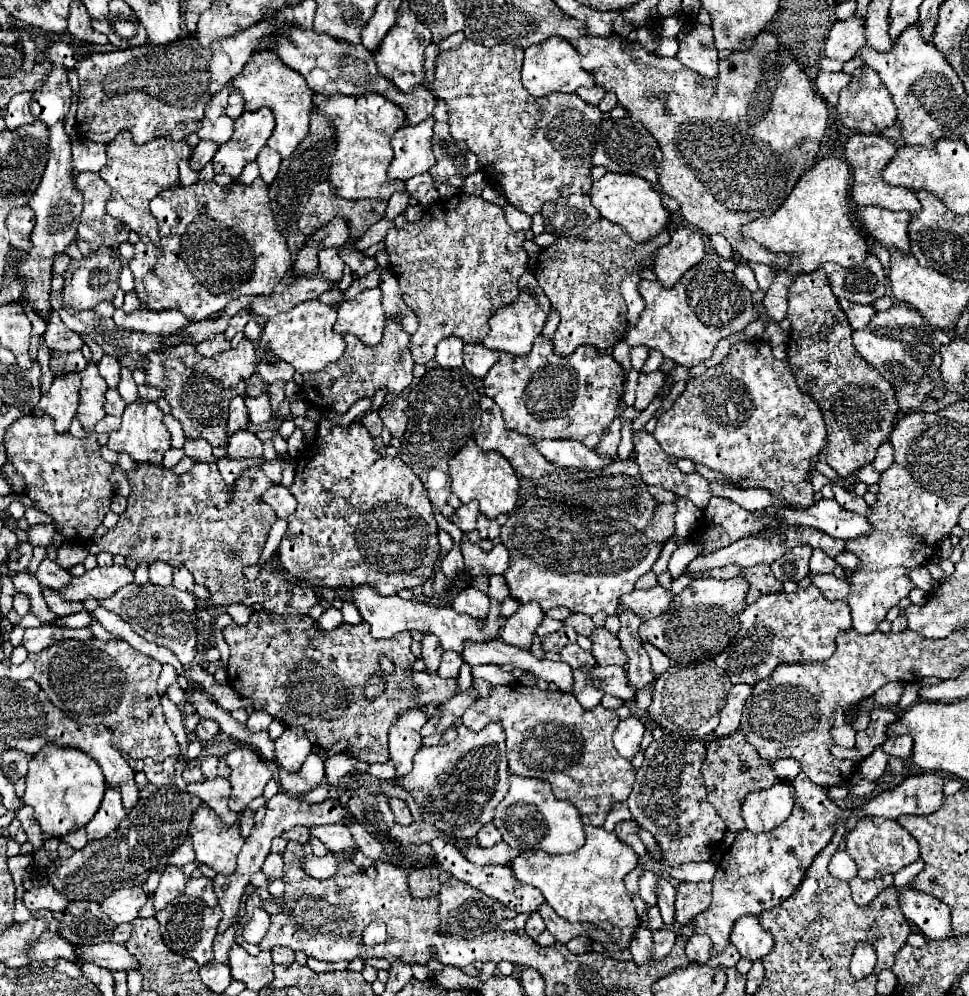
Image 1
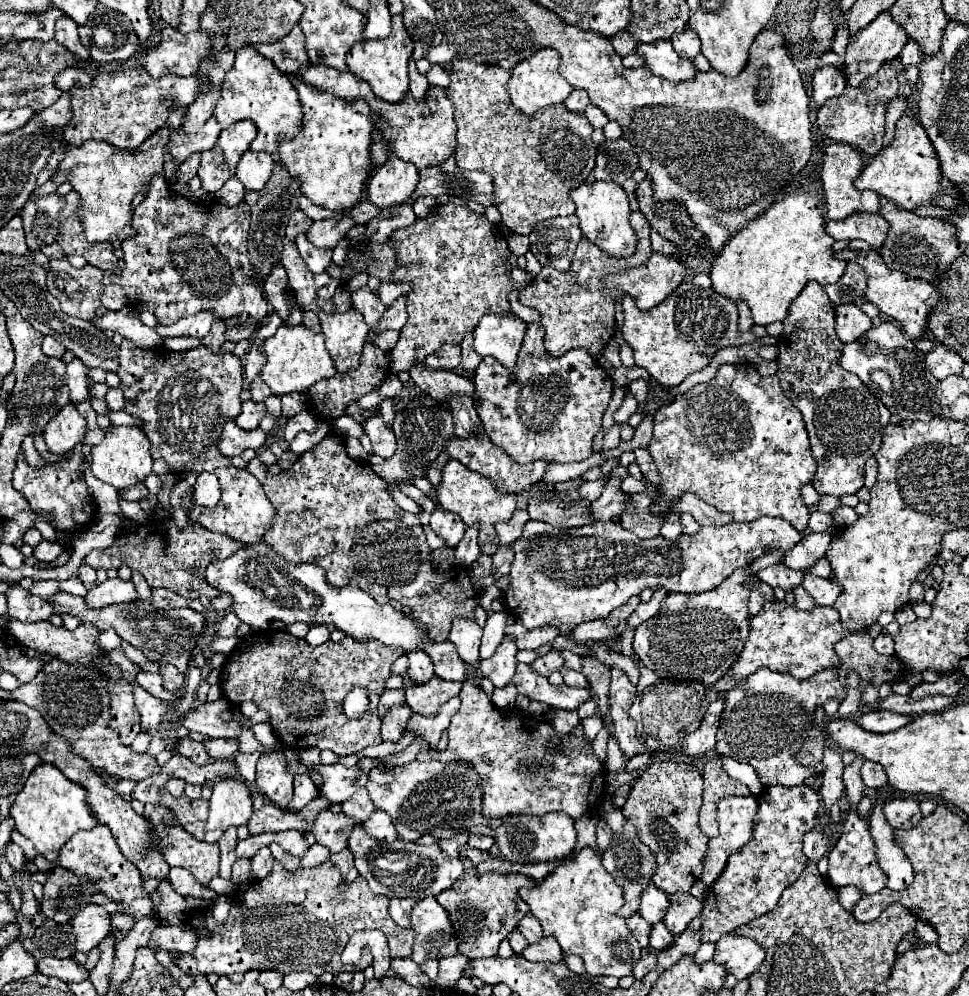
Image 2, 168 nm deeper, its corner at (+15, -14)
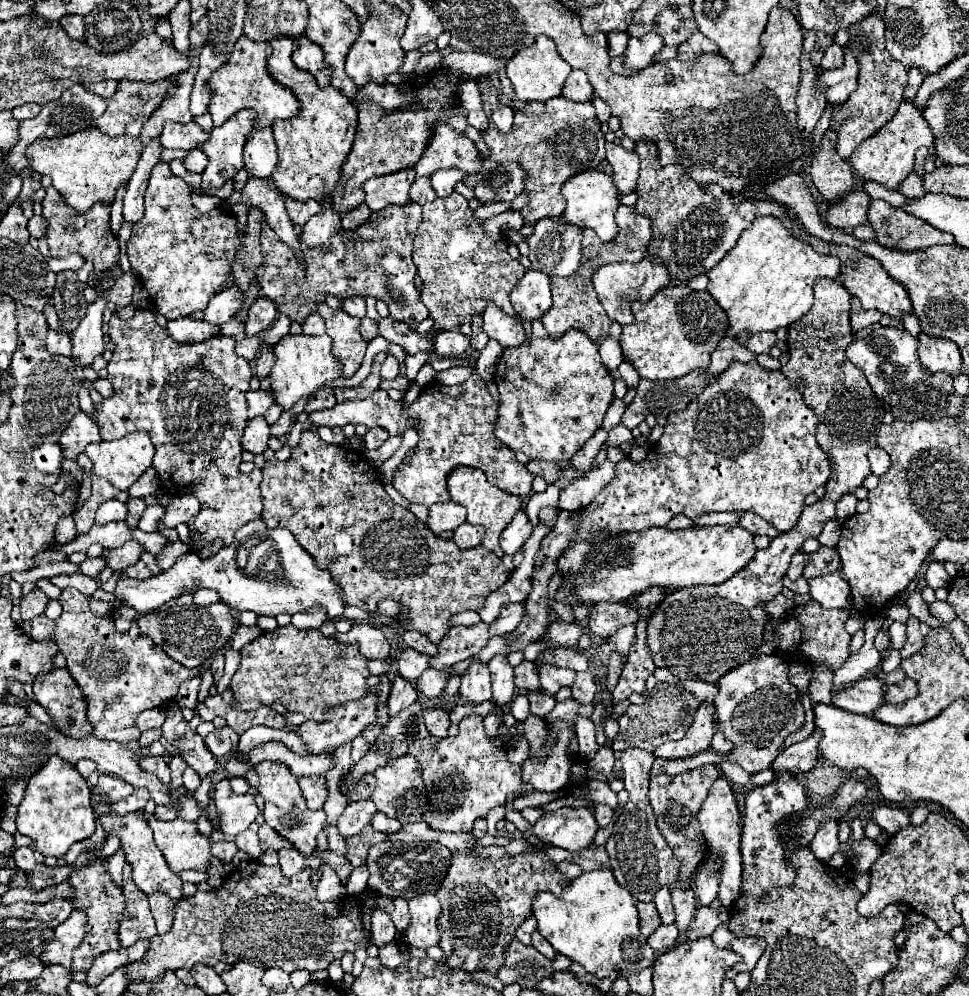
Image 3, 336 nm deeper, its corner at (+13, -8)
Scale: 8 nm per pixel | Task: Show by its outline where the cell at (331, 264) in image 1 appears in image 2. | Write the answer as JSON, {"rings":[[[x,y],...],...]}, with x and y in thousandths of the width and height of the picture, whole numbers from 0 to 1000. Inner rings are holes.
{"rings":[[[315,234],[307,236],[304,244],[307,244],[307,250],[309,250],[309,254],[311,254],[315,266],[317,266],[323,274],[335,272],[335,268],[342,264],[342,250],[335,252],[335,250],[323,248],[323,244],[319,244],[319,240],[317,240]]]}

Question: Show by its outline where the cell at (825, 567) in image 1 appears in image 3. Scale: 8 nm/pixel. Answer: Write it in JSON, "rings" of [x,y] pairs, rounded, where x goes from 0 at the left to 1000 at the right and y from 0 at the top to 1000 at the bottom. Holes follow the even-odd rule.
{"rings":[[[856,575],[847,579],[835,581],[835,597],[847,607],[847,609],[878,609],[878,593],[876,585],[868,579],[868,575]]]}

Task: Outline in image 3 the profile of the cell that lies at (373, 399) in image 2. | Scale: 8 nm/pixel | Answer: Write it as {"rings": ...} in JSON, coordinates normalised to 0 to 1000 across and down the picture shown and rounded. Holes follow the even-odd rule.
{"rings":[[[399,356],[397,362],[393,364],[393,381],[399,381],[399,383],[406,383],[412,374],[412,364],[406,356]]]}

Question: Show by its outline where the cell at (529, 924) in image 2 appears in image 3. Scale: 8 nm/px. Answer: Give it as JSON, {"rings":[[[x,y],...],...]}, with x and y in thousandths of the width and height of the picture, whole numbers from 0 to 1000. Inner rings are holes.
{"rings":[[[552,935],[550,939],[548,939],[548,943],[550,943],[550,951],[554,953],[554,955],[558,955],[562,961],[567,961],[567,963],[573,963],[573,953],[569,953],[569,947],[556,937],[556,935]]]}

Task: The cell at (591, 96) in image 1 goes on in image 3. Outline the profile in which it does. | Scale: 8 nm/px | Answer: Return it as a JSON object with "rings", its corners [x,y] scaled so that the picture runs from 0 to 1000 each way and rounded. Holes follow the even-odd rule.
{"rings":[[[593,69],[593,71],[589,71],[589,75],[585,77],[579,95],[585,97],[587,101],[610,101],[610,97],[612,97],[612,87],[610,87],[606,75],[604,75],[602,71]]]}

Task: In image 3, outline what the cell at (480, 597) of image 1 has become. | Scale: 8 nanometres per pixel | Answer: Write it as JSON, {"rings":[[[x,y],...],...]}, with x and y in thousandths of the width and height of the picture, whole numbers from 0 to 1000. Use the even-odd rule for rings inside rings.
{"rings":[[[486,664],[486,668],[476,678],[476,704],[480,706],[498,706],[507,702],[505,672],[498,664]]]}

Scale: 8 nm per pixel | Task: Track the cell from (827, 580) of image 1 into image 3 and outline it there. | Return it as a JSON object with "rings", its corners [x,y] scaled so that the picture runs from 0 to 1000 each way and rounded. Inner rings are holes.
{"rings":[[[808,579],[808,587],[812,591],[816,591],[818,595],[822,595],[822,597],[833,597],[835,595],[835,587],[833,587],[833,581],[831,579],[825,579],[822,583],[814,583],[812,579]]]}

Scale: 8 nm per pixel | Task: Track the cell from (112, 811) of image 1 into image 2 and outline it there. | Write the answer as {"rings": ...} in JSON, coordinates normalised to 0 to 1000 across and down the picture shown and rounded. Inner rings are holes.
{"rings":[[[98,828],[94,834],[82,834],[79,838],[75,838],[73,844],[69,844],[63,852],[61,868],[79,877],[79,879],[90,879],[94,885],[102,885],[104,895],[115,905],[123,907],[123,917],[135,919],[139,925],[150,923],[158,917],[154,897],[148,895],[148,883],[146,883],[143,872],[137,870],[137,866],[133,866],[127,860],[125,852],[121,850],[121,846],[112,834],[112,830]]]}

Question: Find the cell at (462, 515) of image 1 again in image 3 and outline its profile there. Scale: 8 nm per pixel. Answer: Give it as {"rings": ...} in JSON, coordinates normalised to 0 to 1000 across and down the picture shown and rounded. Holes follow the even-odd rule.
{"rings":[[[467,503],[449,505],[443,509],[443,531],[453,537],[455,533],[470,533],[476,525],[480,525],[480,509]]]}

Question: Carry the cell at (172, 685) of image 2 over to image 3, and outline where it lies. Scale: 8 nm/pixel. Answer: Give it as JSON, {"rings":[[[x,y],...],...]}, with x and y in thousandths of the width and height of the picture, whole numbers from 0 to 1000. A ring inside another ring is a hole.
{"rings":[[[78,591],[64,593],[61,605],[65,609],[61,623],[45,616],[32,621],[32,640],[36,644],[55,642],[69,662],[69,674],[82,686],[92,714],[90,722],[96,728],[96,738],[102,742],[117,742],[133,746],[143,742],[139,722],[150,712],[160,712],[166,706],[179,704],[189,684],[205,678],[205,672],[191,672],[176,664],[154,640],[143,638],[135,642],[131,636],[121,636],[115,619],[98,619],[92,613],[92,601]]]}

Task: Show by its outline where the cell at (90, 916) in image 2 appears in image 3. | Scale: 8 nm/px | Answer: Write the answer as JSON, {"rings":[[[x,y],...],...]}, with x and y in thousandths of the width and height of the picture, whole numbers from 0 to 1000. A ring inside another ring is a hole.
{"rings":[[[75,913],[71,923],[57,931],[57,941],[42,959],[49,969],[65,969],[73,971],[75,955],[86,947],[90,933],[90,917],[86,913]]]}

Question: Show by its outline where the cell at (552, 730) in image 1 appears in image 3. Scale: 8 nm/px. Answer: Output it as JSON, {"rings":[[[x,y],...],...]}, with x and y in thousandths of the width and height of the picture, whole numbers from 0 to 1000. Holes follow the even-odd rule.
{"rings":[[[492,716],[480,718],[478,724],[474,726],[474,738],[472,740],[439,740],[432,744],[426,744],[422,750],[422,758],[428,758],[430,764],[437,770],[437,782],[443,788],[443,806],[445,810],[439,812],[437,824],[445,828],[451,834],[486,834],[488,826],[505,816],[505,812],[513,808],[521,808],[525,796],[534,796],[536,800],[542,800],[550,794],[550,790],[540,784],[538,780],[538,770],[534,766],[527,766],[523,760],[523,754],[513,750],[509,742],[503,740],[498,720]]]}

